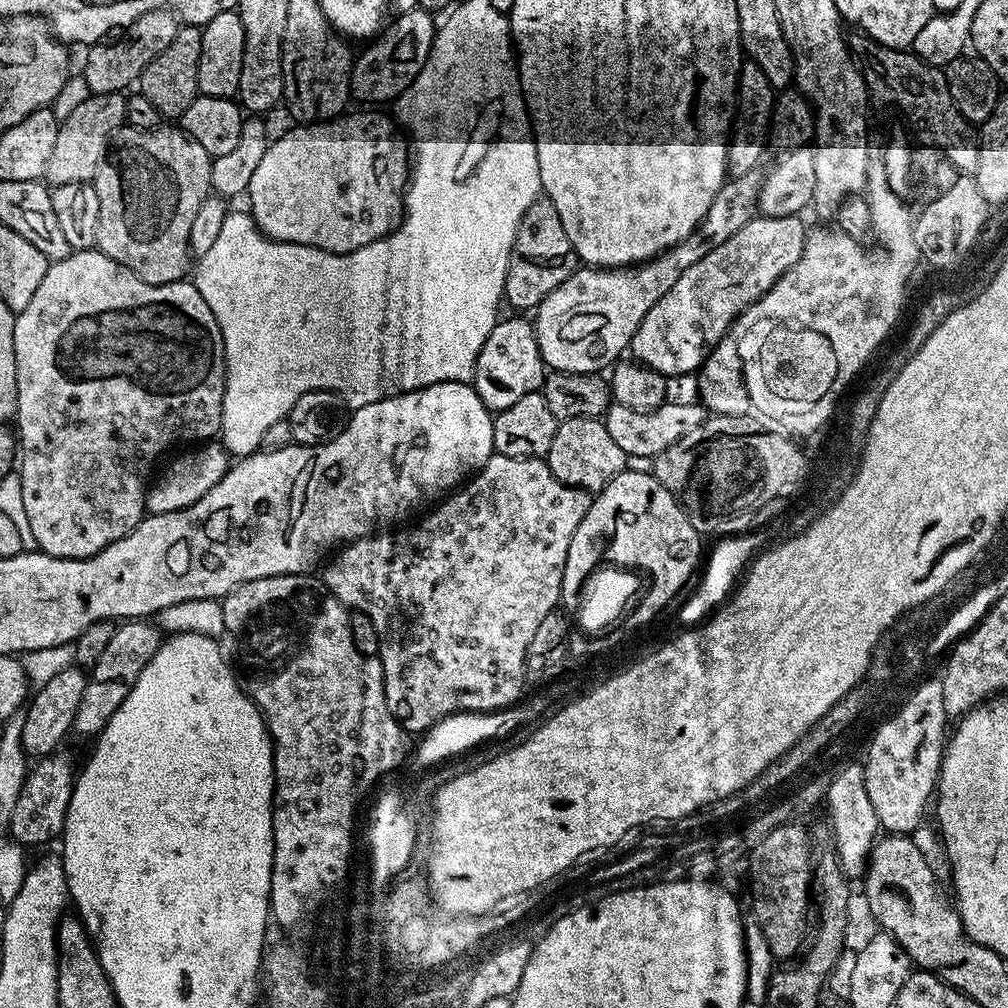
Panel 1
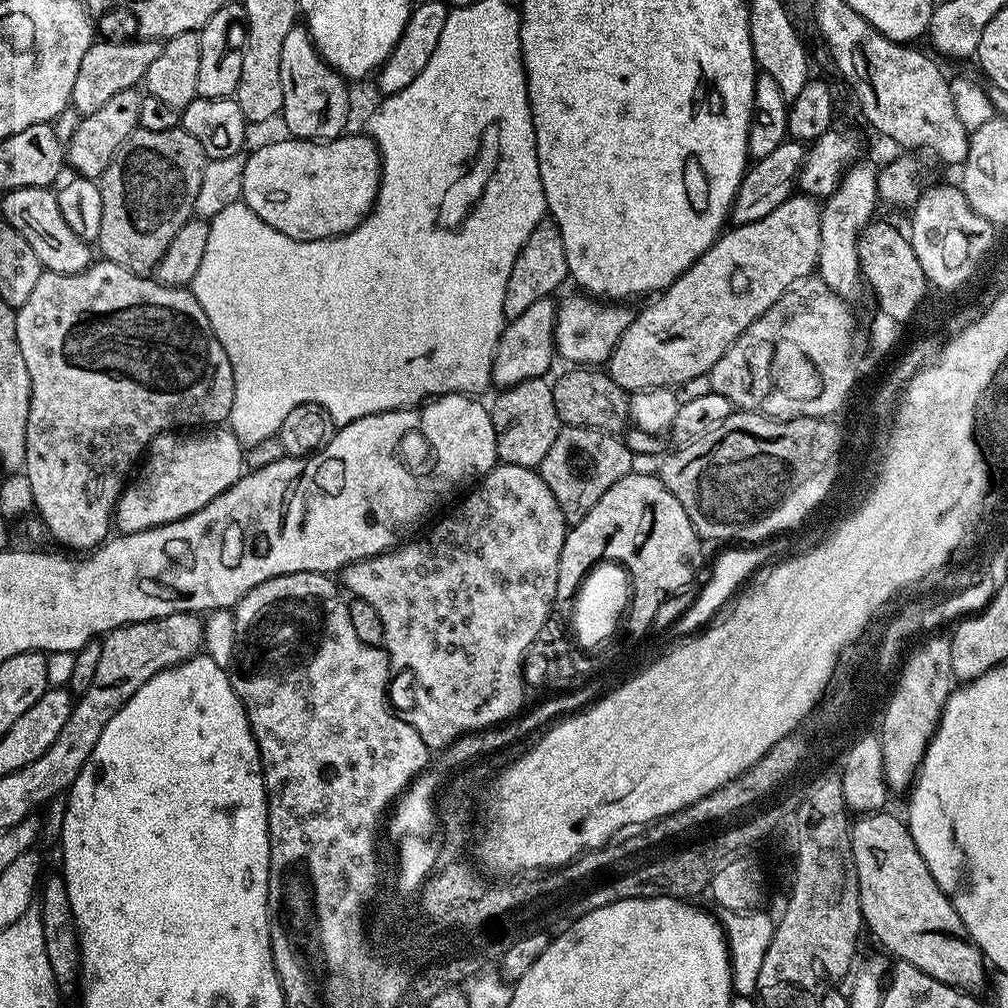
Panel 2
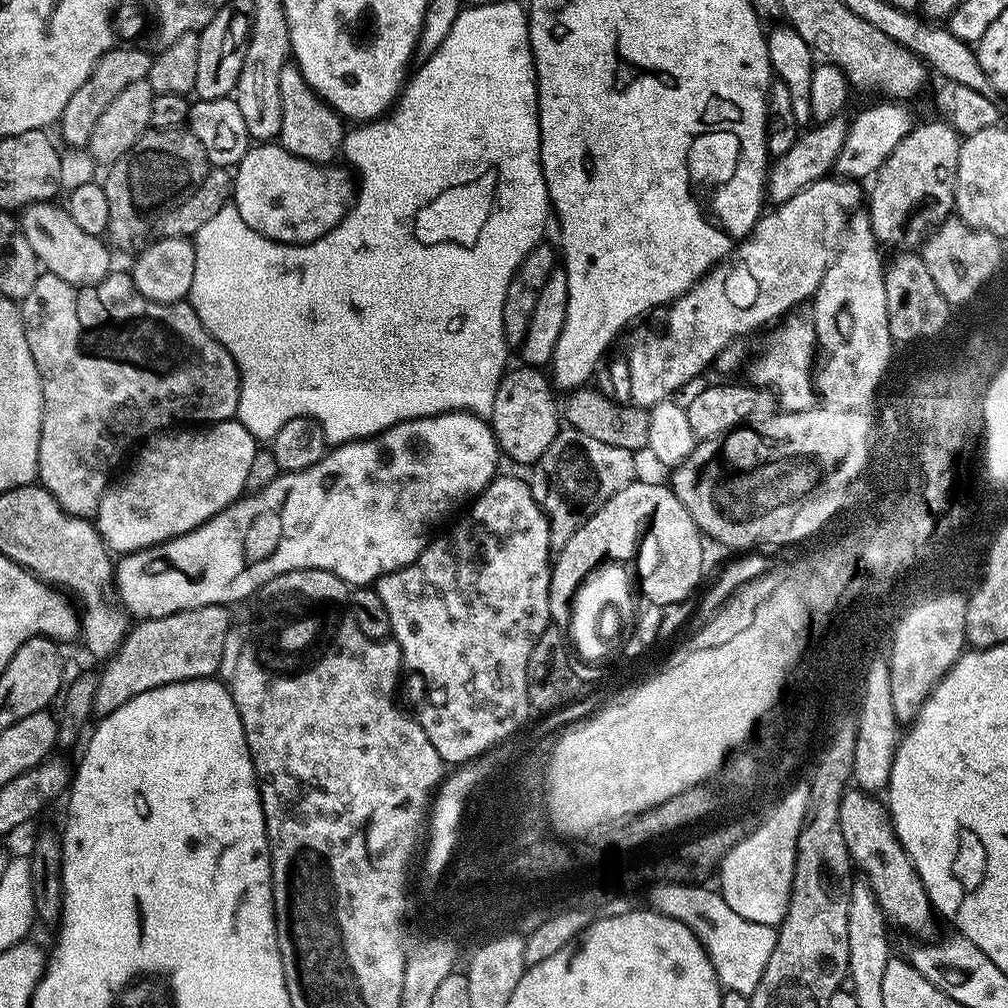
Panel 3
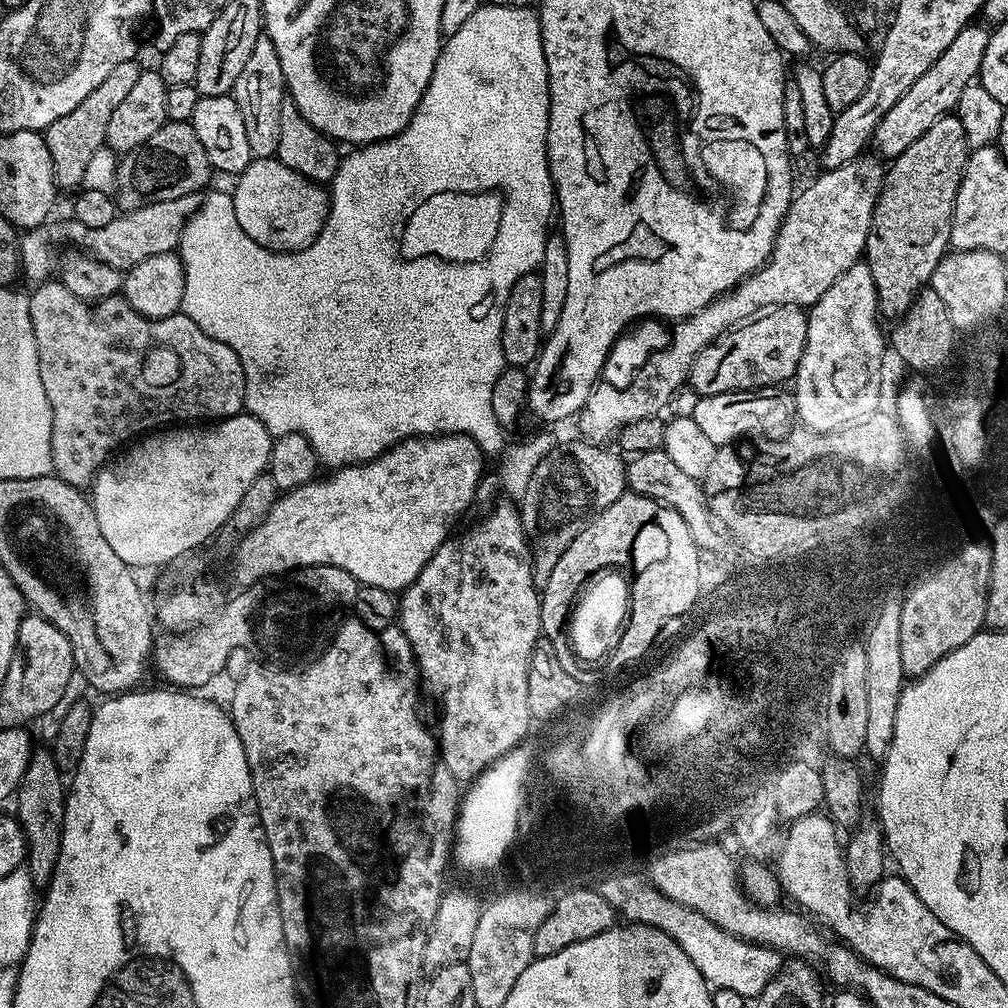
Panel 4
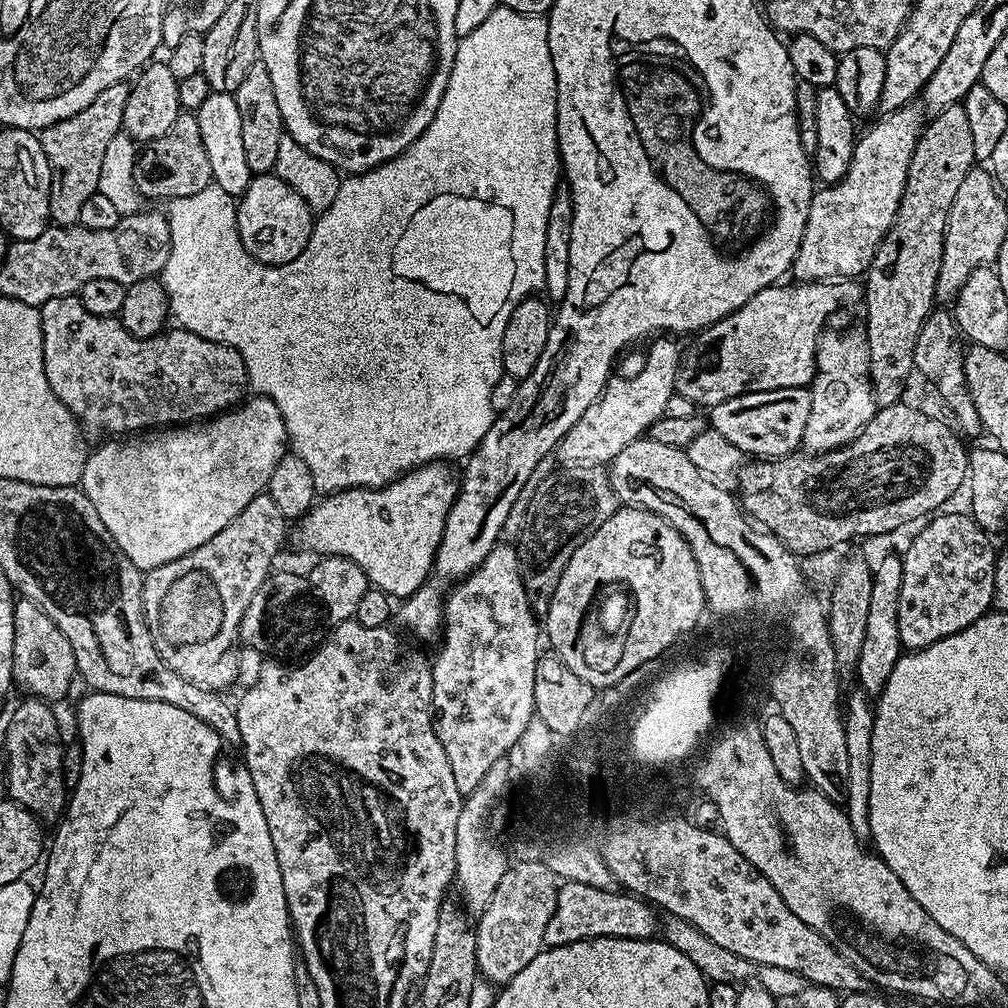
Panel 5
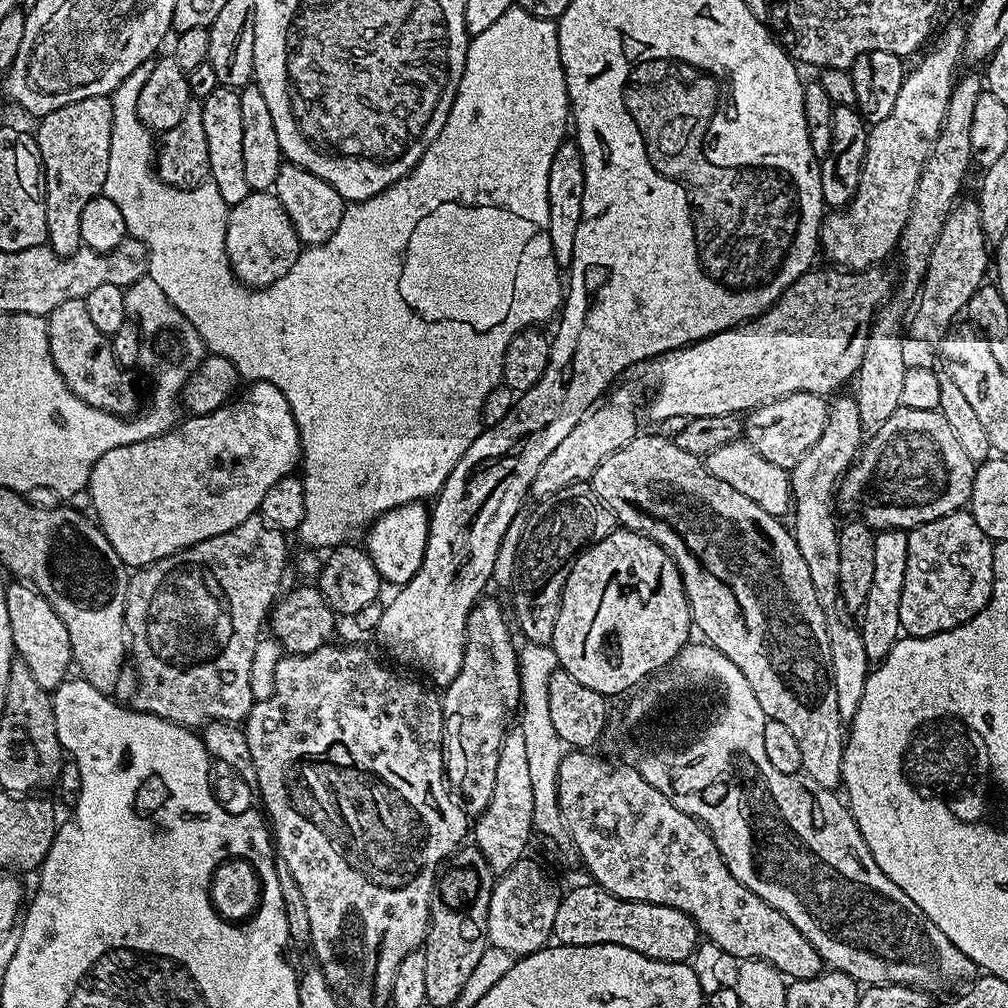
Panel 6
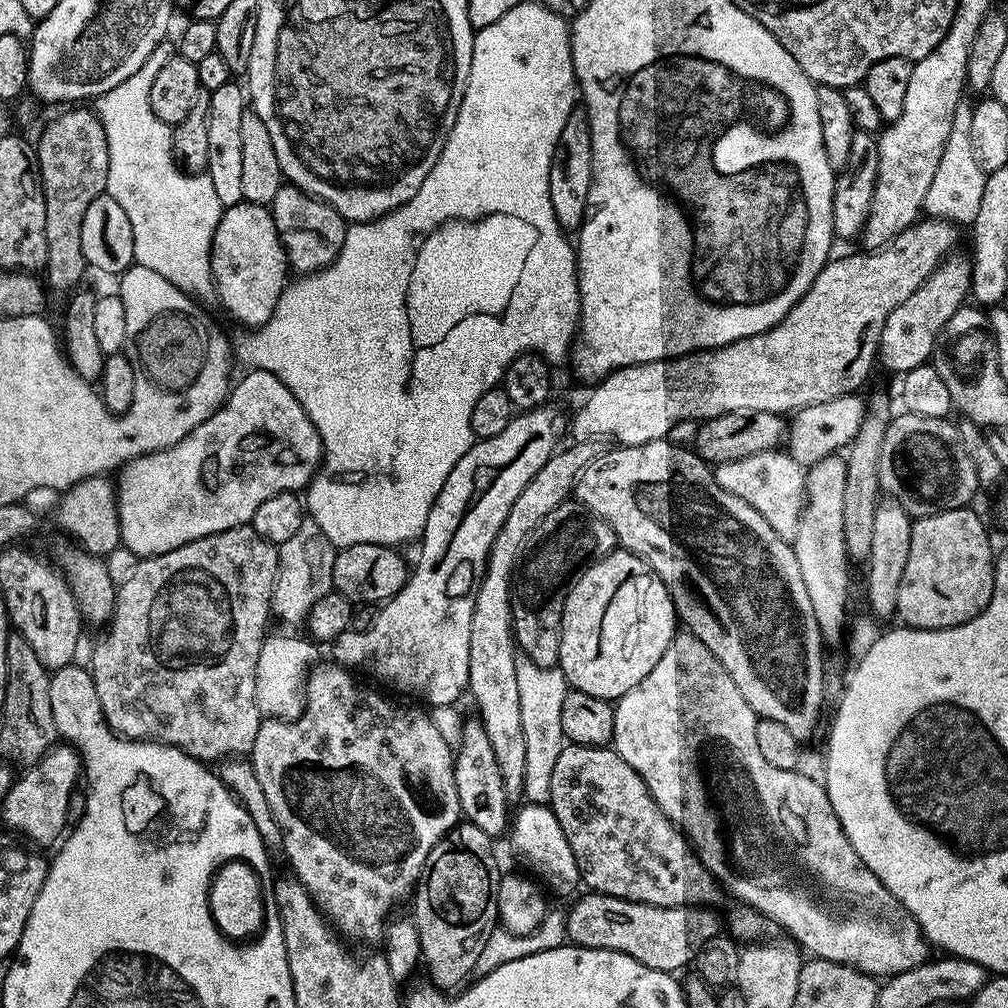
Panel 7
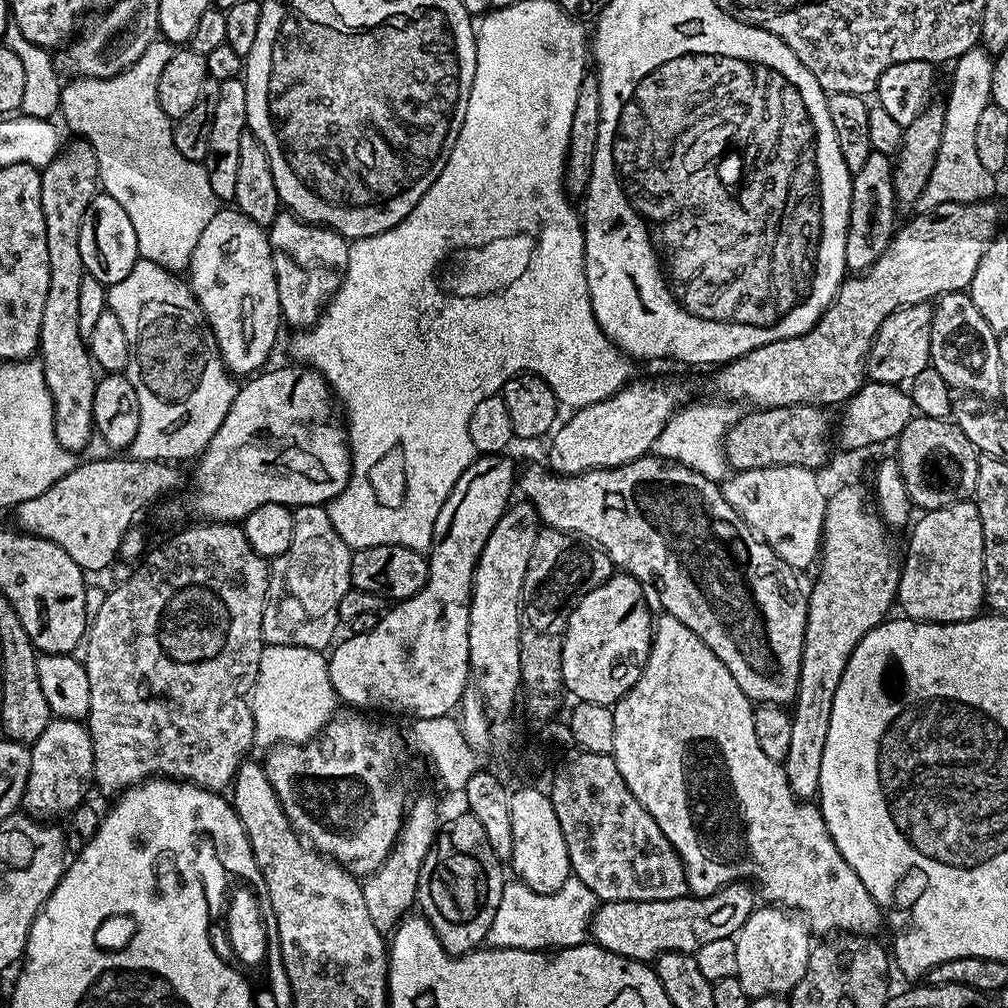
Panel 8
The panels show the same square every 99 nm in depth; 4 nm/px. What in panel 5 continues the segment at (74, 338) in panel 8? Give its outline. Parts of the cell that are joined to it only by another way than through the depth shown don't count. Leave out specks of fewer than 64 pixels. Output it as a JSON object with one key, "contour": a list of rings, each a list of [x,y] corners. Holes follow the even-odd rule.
{"contour":[[[124,82],[106,86],[106,90],[102,90],[94,102],[90,102],[90,106],[78,110],[78,114],[70,118],[54,122],[39,133],[40,145],[46,154],[52,175],[48,219],[53,225],[79,225],[86,198],[100,190],[98,178],[102,172],[102,154],[106,154],[110,138],[117,136],[123,129],[128,90],[129,85]]]}

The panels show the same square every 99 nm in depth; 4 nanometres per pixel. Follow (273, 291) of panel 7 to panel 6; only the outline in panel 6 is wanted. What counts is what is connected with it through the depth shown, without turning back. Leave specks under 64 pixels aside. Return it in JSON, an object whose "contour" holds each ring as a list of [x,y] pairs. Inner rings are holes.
{"contour":[[[249,191],[242,202],[231,205],[226,226],[226,254],[233,274],[250,288],[266,288],[294,266],[302,245],[282,202],[271,191]]]}

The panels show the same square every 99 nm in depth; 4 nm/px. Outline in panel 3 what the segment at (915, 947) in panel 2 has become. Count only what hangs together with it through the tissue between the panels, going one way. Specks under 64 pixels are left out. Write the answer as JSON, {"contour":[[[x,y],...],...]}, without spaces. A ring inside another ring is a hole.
{"contour":[[[845,792],[840,803],[840,825],[842,838],[846,838],[846,850],[852,855],[852,863],[859,871],[860,868],[864,871],[861,872],[863,879],[874,890],[874,898],[878,898],[878,906],[884,911],[889,925],[916,936],[912,938],[931,937],[934,917],[932,903],[926,894],[926,886],[922,886],[918,870],[896,837],[892,815],[888,813],[885,801],[870,792]]]}

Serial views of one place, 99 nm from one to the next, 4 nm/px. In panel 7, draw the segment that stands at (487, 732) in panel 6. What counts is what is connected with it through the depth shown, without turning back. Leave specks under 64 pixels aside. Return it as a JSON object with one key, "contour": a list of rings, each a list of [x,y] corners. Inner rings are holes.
{"contour":[[[465,719],[464,729],[460,735],[460,743],[454,752],[452,773],[454,786],[460,799],[460,811],[467,823],[478,826],[486,835],[499,838],[505,835],[510,824],[509,801],[504,794],[502,773],[498,771],[498,762],[494,759],[494,749],[490,747],[490,738],[486,738],[486,730],[479,719]]]}

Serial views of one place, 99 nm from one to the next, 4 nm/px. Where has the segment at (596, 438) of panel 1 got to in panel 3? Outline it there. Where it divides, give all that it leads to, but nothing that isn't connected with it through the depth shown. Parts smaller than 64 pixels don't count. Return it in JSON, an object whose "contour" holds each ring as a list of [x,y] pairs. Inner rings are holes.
{"contour":[[[569,426],[556,435],[554,442],[550,442],[550,450],[546,450],[546,454],[536,461],[530,475],[534,498],[548,515],[553,549],[566,546],[566,542],[574,538],[581,526],[610,497],[633,484],[637,479],[636,459],[630,449],[610,446]]]}

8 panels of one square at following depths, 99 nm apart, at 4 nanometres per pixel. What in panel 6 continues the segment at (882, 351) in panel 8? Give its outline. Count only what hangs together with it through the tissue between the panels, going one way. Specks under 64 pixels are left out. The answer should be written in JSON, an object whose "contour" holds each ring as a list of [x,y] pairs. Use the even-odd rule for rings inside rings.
{"contour":[[[975,199],[957,203],[942,226],[942,234],[938,234],[938,242],[934,242],[920,291],[910,304],[907,331],[912,331],[916,340],[939,341],[957,323],[956,315],[967,309],[970,298],[985,283],[987,272],[990,272],[990,242],[982,230],[979,203]]]}

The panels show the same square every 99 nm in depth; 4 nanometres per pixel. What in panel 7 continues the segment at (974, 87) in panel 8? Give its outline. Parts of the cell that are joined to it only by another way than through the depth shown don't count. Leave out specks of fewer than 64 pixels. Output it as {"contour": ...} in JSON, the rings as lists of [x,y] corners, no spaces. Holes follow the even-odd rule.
{"contour":[[[961,102],[958,110],[954,110],[954,122],[950,126],[950,138],[946,138],[946,150],[942,150],[942,162],[938,162],[938,170],[934,173],[934,182],[930,182],[930,190],[926,190],[924,212],[934,220],[950,220],[957,226],[968,226],[974,218],[978,218],[978,209],[982,206],[982,193],[986,190],[986,174],[978,161],[974,159],[974,149],[970,147],[970,118],[973,105]]]}

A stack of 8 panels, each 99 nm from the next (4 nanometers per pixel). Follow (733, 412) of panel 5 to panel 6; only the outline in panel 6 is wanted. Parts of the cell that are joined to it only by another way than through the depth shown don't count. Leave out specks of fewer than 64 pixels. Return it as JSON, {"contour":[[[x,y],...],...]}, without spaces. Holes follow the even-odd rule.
{"contour":[[[795,392],[753,409],[744,424],[744,439],[765,460],[790,472],[798,459],[821,437],[827,417],[828,404],[823,397]]]}

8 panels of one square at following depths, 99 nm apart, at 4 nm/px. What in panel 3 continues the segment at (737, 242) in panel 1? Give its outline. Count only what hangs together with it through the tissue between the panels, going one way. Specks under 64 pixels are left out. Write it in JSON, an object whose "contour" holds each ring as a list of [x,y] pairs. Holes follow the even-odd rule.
{"contour":[[[825,178],[814,182],[810,186],[806,186],[806,190],[802,190],[798,194],[794,194],[794,198],[790,198],[790,202],[782,202],[775,205],[771,210],[773,212],[765,211],[752,227],[752,232],[741,240],[736,245],[729,256],[725,256],[715,268],[711,268],[704,277],[694,284],[690,291],[682,294],[678,299],[672,301],[670,307],[667,309],[668,321],[664,324],[664,333],[661,336],[655,336],[654,333],[648,332],[645,336],[636,336],[632,340],[632,345],[628,348],[628,355],[626,361],[629,366],[629,380],[630,390],[632,391],[631,403],[637,408],[650,409],[658,402],[663,400],[671,400],[672,395],[678,391],[682,386],[686,386],[686,382],[690,382],[690,378],[695,376],[703,376],[709,369],[713,367],[718,358],[718,354],[722,354],[722,350],[726,350],[726,346],[737,343],[747,332],[752,332],[755,328],[760,328],[763,324],[771,325],[773,322],[779,321],[781,318],[789,315],[800,303],[811,301],[816,295],[818,286],[822,282],[822,278],[826,274],[828,267],[832,265],[833,258],[836,257],[836,252],[840,248],[840,241],[844,239],[844,230],[848,226],[848,217],[853,210],[859,209],[862,204],[862,192],[860,196],[861,185],[855,180],[845,180],[843,178]]]}

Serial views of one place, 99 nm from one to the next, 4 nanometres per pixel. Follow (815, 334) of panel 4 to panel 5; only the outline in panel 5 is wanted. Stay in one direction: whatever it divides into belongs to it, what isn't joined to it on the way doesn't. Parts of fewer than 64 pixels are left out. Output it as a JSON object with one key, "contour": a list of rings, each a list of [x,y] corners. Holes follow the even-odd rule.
{"contour":[[[863,327],[820,333],[820,341],[816,344],[816,374],[812,378],[809,396],[809,421],[802,443],[809,453],[833,452],[835,448],[850,443],[874,418],[878,405],[872,393],[868,343]]]}

